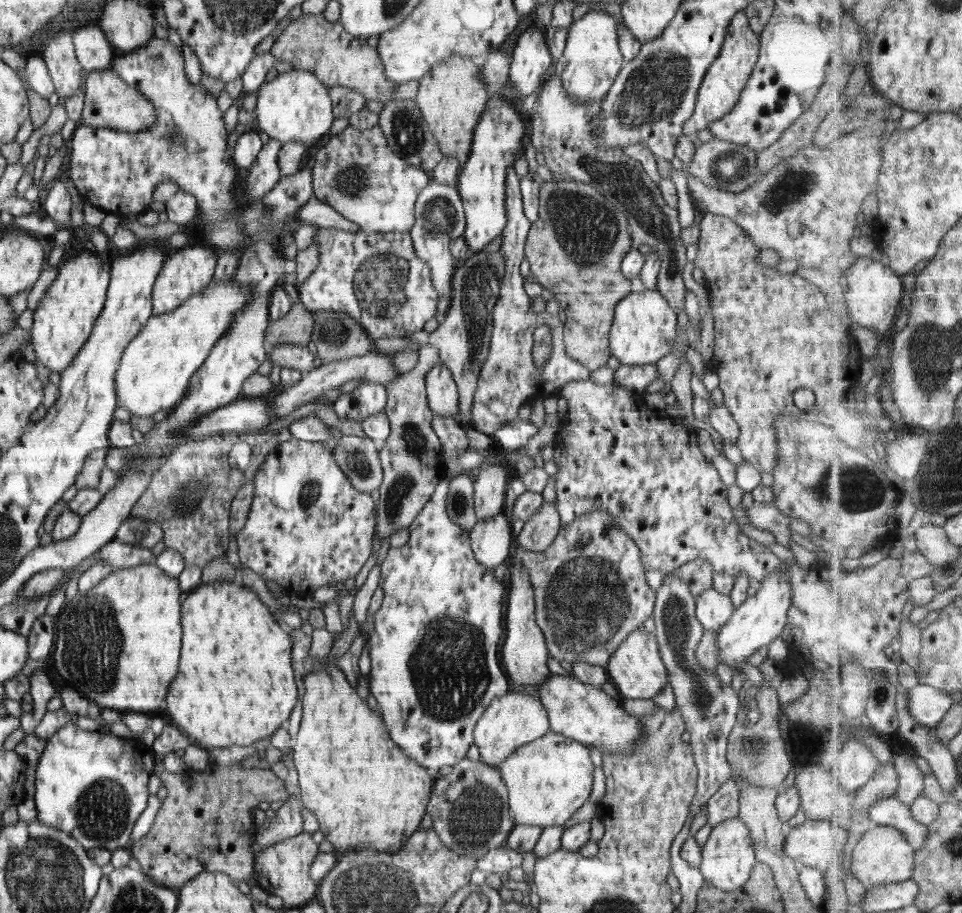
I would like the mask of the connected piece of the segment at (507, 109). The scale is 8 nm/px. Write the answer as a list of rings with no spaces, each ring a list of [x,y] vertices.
[[[497,98],[489,100],[485,111],[476,125],[468,161],[464,164],[457,179],[457,190],[462,200],[466,227],[463,238],[468,242],[471,253],[480,253],[484,246],[504,231],[506,218],[506,174],[521,158],[522,134],[526,125],[512,107],[515,101]]]

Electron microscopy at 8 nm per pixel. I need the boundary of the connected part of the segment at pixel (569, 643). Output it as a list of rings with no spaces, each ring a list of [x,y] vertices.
[[[591,510],[590,512],[585,512],[579,518],[575,518],[570,524],[560,529],[553,543],[544,552],[530,552],[529,550],[524,550],[516,543],[512,549],[512,555],[514,556],[514,561],[518,561],[523,566],[523,569],[528,571],[529,581],[533,586],[535,598],[535,621],[538,627],[542,629],[542,633],[544,633],[544,639],[546,639],[546,647],[548,648],[548,652],[550,652],[550,657],[556,659],[558,662],[562,661],[571,664],[588,663],[593,666],[606,668],[608,660],[612,658],[612,654],[618,650],[620,644],[632,632],[638,630],[638,628],[642,628],[644,622],[653,614],[655,591],[652,590],[646,581],[646,570],[644,570],[640,560],[640,549],[637,548],[636,543],[628,538],[627,534],[619,526],[613,524],[611,516],[607,512],[603,512],[603,510]]]

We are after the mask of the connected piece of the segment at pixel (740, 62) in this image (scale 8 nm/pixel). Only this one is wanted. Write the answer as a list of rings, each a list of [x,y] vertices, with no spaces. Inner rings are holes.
[[[744,10],[737,12],[728,25],[727,35],[718,58],[704,75],[698,89],[694,112],[683,124],[683,134],[695,135],[698,130],[709,128],[710,124],[724,118],[736,106],[742,89],[746,86],[759,59],[759,47],[759,34],[750,28],[747,14]]]

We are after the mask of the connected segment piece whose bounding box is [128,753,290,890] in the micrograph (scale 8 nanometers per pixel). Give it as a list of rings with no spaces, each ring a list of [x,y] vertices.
[[[155,755],[154,773],[164,783],[168,795],[161,802],[159,810],[152,817],[154,824],[150,832],[135,840],[128,846],[131,856],[140,864],[143,873],[157,884],[178,890],[189,880],[202,872],[210,872],[213,868],[218,872],[224,872],[235,883],[244,880],[248,882],[253,876],[253,864],[255,854],[252,848],[252,836],[258,831],[258,827],[250,818],[250,811],[257,807],[259,802],[285,802],[289,793],[284,787],[284,781],[280,780],[271,769],[262,770],[255,766],[244,768],[240,762],[233,766],[223,768],[210,764],[203,772],[185,770],[182,774],[171,774],[164,770],[162,755]]]

